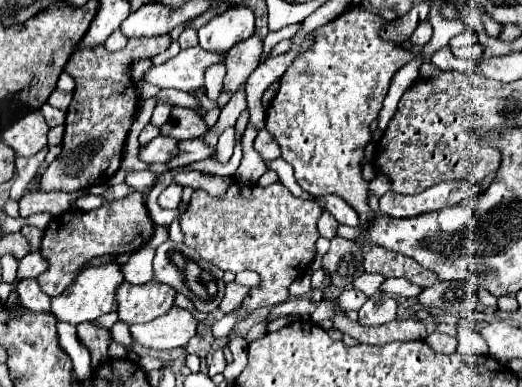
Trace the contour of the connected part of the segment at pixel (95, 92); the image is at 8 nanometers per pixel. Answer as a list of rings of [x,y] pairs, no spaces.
[[[168,35],[138,37],[130,39],[128,45],[118,51],[118,55],[110,55],[104,47],[94,47],[94,51],[78,51],[68,59],[64,69],[72,77],[76,77],[76,89],[72,103],[66,111],[62,153],[44,171],[40,183],[42,191],[74,193],[92,185],[102,185],[112,179],[112,175],[120,169],[126,135],[138,109],[138,95],[134,83],[130,81],[128,65],[138,61],[140,57],[154,57],[166,51],[168,45]]]

